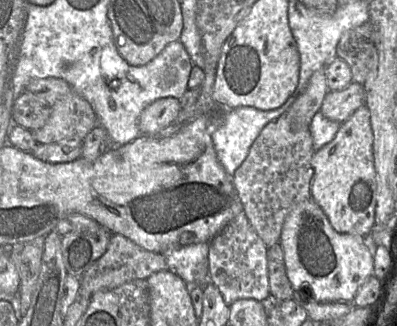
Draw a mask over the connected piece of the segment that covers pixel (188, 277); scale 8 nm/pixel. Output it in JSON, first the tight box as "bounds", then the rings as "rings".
{"bounds":[160,242,209,286],"rings":[[[202,242],[160,253],[165,256],[168,269],[180,276],[189,286],[195,285],[196,268],[208,260],[209,243]]]}

